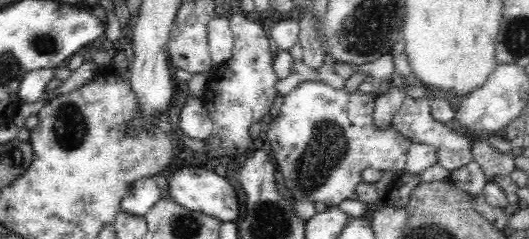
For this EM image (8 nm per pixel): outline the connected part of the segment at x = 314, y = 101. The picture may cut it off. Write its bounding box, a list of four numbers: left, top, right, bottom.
[266,79,411,206]

